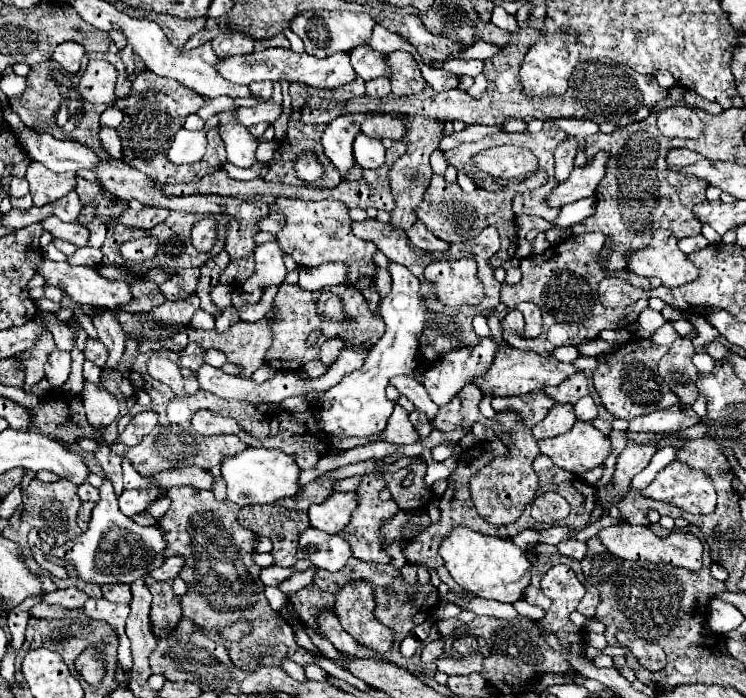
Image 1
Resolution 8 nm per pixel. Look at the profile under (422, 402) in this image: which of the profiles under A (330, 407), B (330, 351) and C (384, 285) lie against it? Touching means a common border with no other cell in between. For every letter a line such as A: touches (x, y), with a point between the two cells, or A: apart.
A: touches (399, 375)
B: apart
C: apart

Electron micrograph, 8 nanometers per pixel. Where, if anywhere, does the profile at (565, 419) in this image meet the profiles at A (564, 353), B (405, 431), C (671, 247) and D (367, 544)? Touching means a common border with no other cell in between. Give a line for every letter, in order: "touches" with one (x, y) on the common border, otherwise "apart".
A: apart
B: apart
C: apart
D: apart

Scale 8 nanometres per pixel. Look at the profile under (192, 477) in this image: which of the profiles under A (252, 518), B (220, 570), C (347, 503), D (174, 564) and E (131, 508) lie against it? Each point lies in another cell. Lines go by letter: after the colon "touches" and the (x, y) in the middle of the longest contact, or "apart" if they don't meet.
A: apart
B: touches (192, 486)
C: apart
D: apart
E: touches (158, 482)

